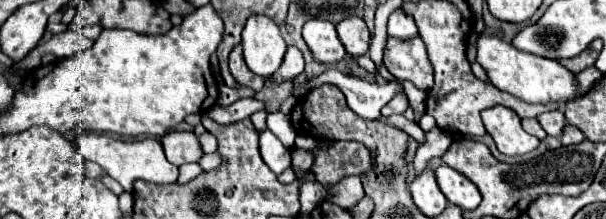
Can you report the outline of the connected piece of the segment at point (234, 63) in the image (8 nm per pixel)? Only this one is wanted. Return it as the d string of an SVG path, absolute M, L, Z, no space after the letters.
M235 46L231 56L229 56L229 70L233 74L233 78L237 80L239 86L247 86L253 88L255 92L259 92L265 84L265 80L257 74L253 74L245 64L243 64L243 54L241 54L241 46Z

